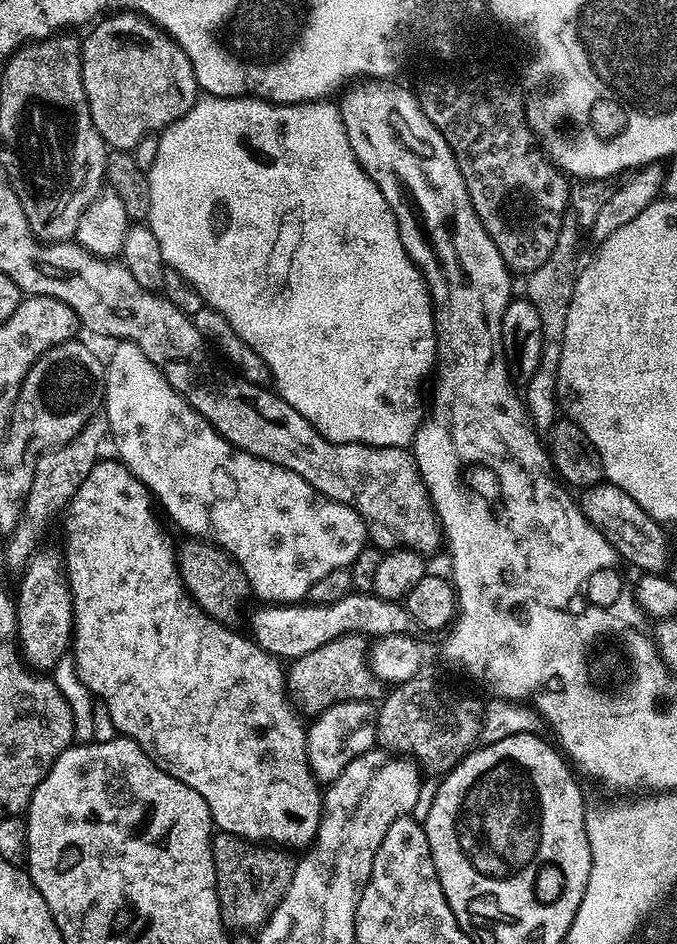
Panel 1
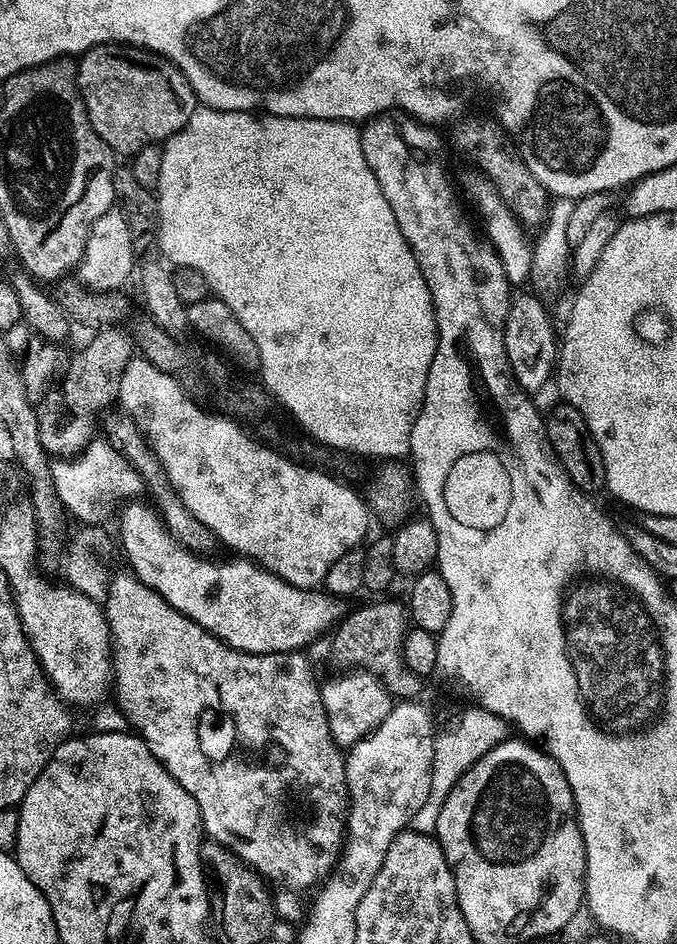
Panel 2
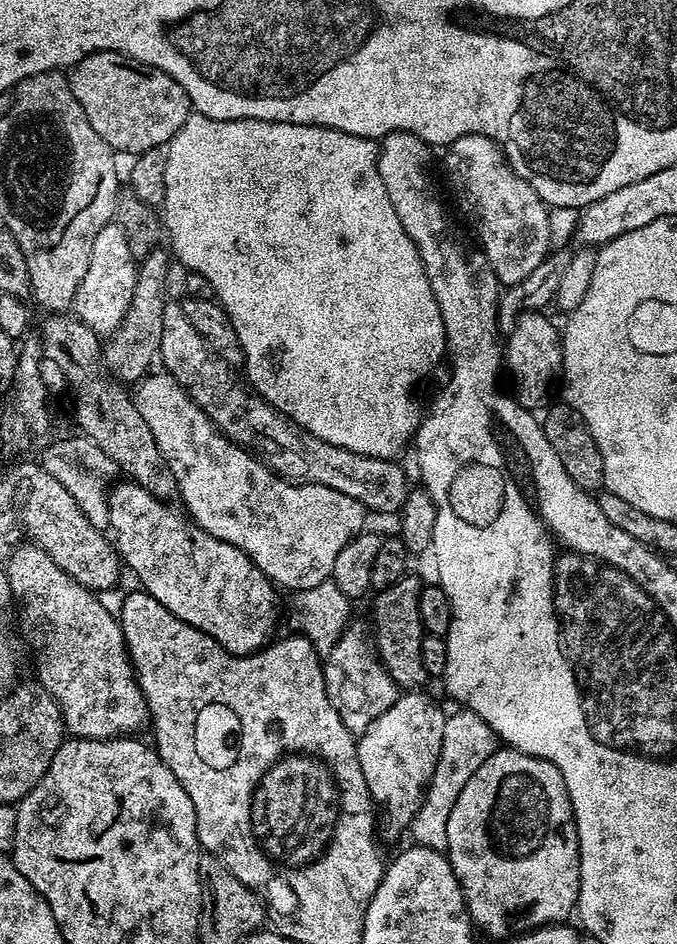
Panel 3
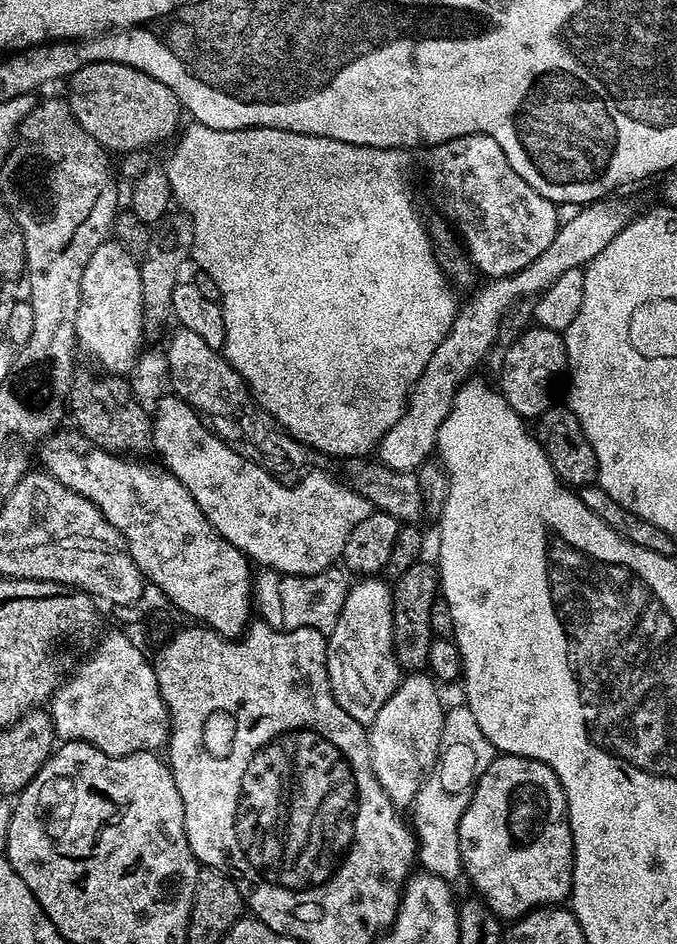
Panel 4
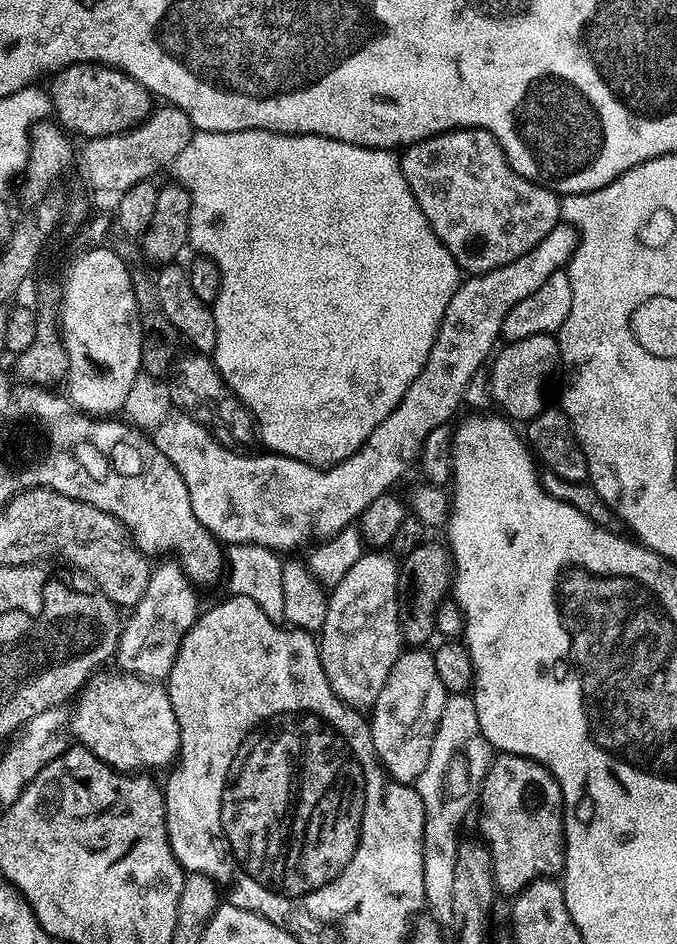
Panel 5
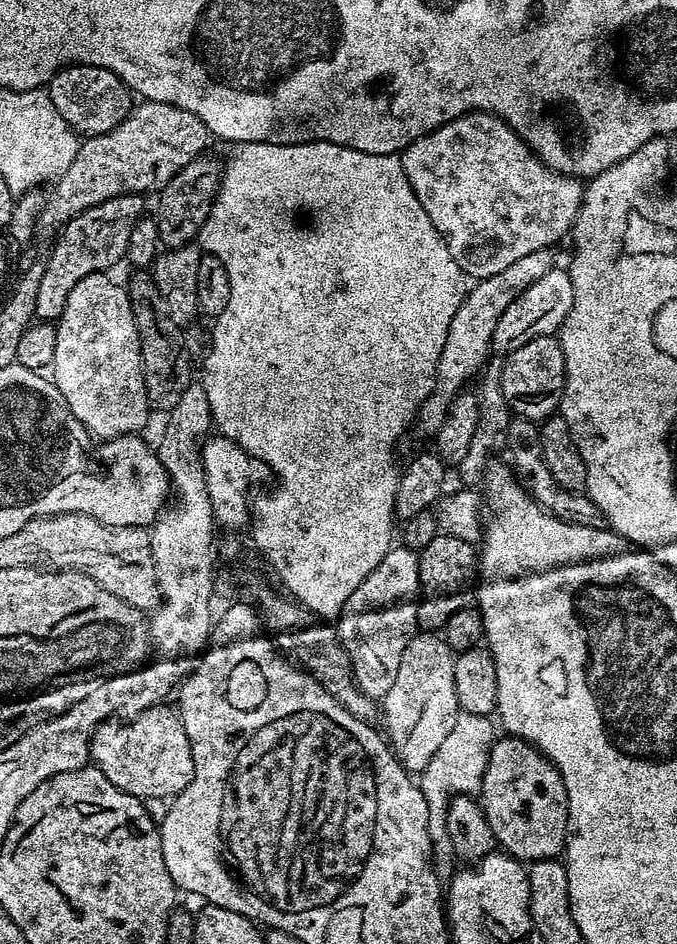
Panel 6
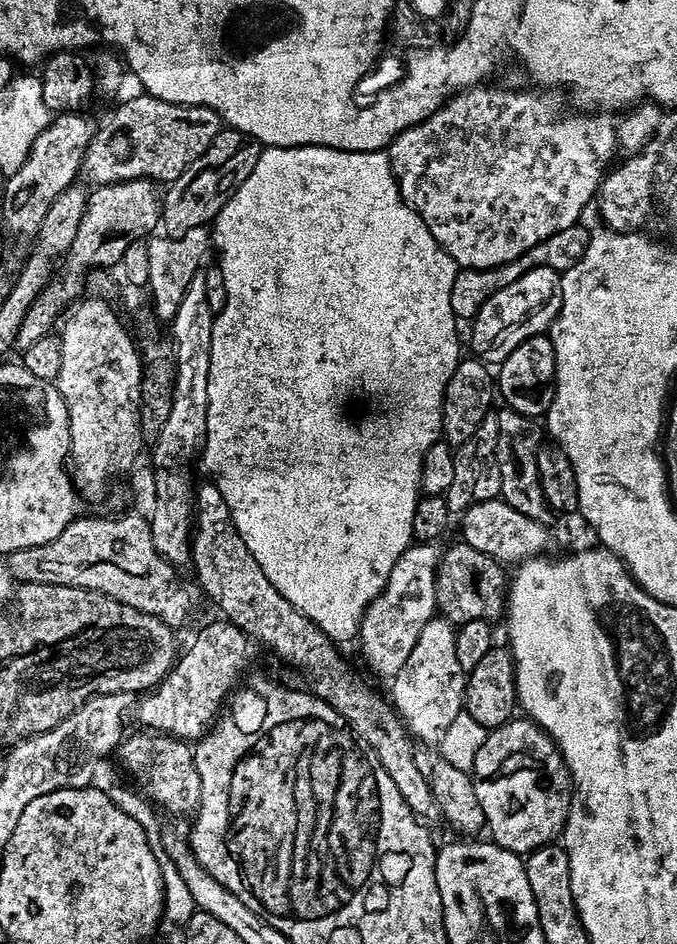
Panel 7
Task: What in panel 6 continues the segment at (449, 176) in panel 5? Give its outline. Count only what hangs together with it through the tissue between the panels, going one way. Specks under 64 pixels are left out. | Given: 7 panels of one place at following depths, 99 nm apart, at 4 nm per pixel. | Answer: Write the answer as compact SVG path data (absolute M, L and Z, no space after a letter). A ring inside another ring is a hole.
M465 112L446 122L408 145L402 159L404 173L418 202L422 202L422 210L430 214L430 222L434 222L450 254L454 254L454 262L458 262L468 278L498 274L498 270L506 270L518 258L549 248L563 236L565 239L584 197L585 185L577 177L563 176L543 164L506 121L490 112Z

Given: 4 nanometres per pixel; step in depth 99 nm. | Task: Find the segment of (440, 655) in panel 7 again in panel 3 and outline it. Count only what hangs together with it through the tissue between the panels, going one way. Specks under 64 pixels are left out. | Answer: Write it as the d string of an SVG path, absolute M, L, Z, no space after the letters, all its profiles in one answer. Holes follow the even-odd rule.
M408 690L397 695L394 706L386 710L365 732L359 733L356 753L362 768L362 778L366 780L368 793L377 805L388 804L388 824L392 828L407 829L411 825L424 793L428 791L436 763L442 750L442 730L444 729L445 709L442 710L420 690Z

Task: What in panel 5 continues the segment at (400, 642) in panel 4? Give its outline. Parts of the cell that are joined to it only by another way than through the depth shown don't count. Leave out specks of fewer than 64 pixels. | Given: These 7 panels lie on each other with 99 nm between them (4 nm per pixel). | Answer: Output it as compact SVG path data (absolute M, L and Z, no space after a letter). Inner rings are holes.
M425 542L418 546L409 556L403 557L400 570L400 633L404 636L404 644L408 646L424 646L436 632L436 615L438 606L444 603L454 584L454 565L452 553L443 543Z

